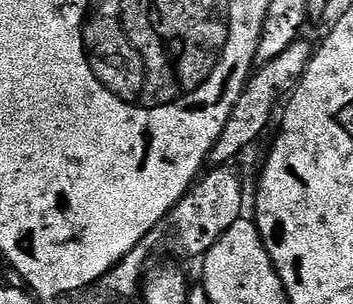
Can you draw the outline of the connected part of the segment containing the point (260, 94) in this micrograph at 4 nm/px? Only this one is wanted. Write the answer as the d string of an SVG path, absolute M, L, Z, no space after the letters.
M298 38L279 58L268 60L266 64L260 65L250 75L248 82L245 83L243 94L239 102L235 102L235 110L231 110L231 118L227 126L223 126L223 134L219 134L219 142L211 150L208 163L213 166L225 166L230 163L232 156L240 154L244 148L249 148L265 132L265 127L269 124L269 119L273 116L273 107L277 104L277 96L284 97L292 93L296 88L301 75L305 73L305 67L309 65L309 60L313 57L315 48L311 43L308 44L305 38Z

